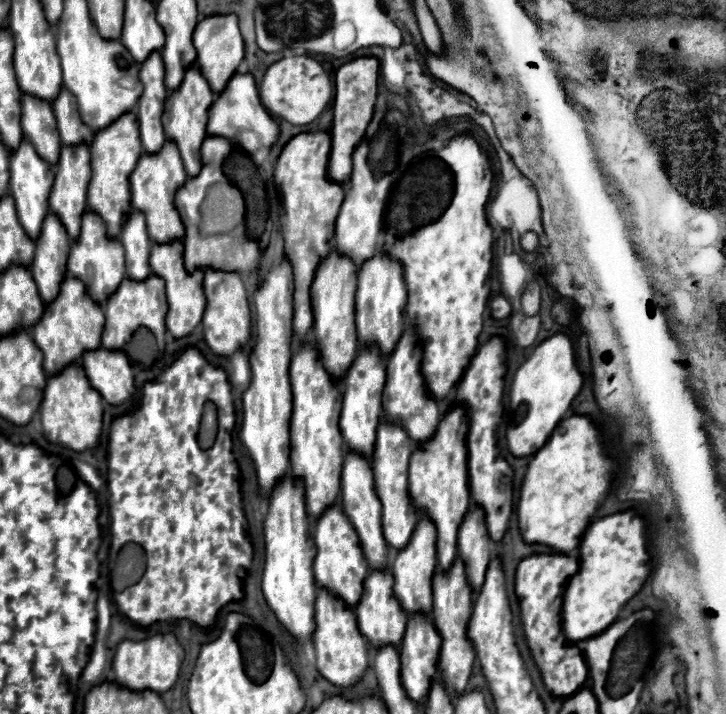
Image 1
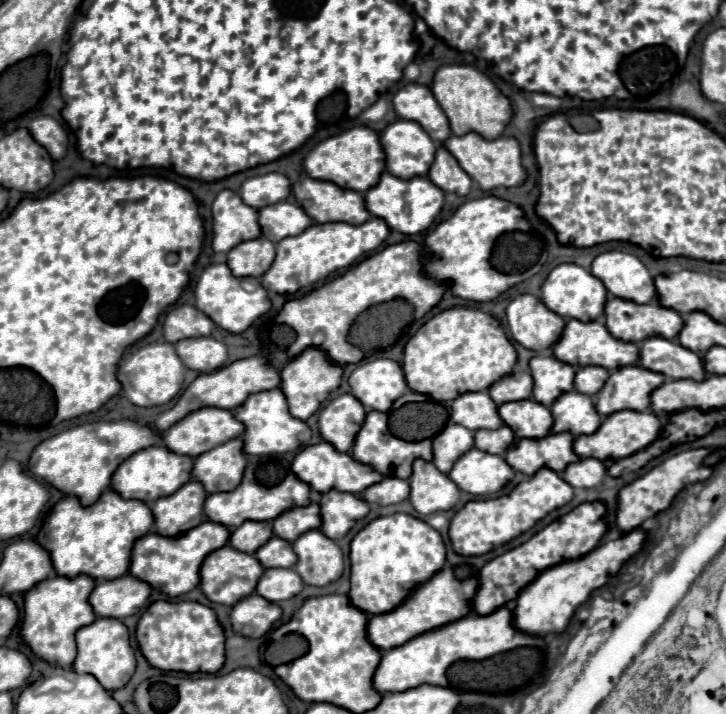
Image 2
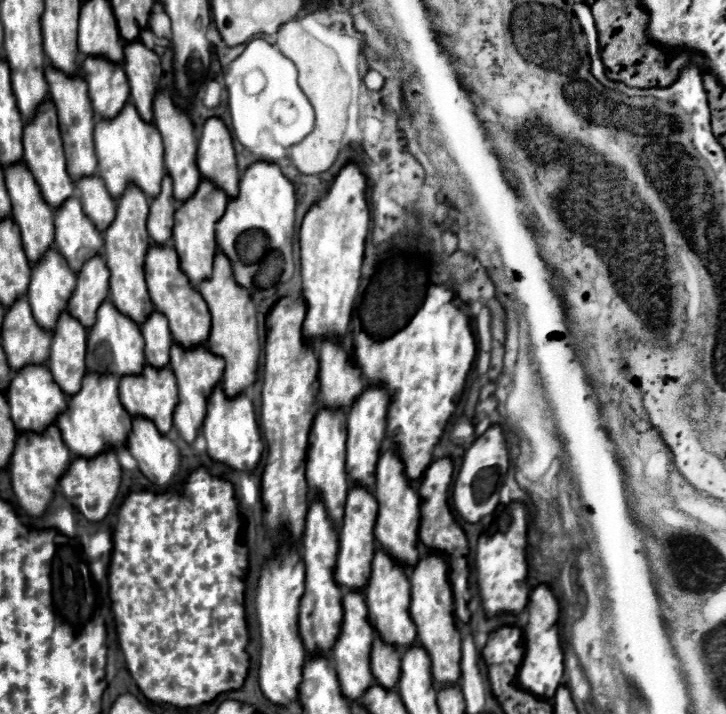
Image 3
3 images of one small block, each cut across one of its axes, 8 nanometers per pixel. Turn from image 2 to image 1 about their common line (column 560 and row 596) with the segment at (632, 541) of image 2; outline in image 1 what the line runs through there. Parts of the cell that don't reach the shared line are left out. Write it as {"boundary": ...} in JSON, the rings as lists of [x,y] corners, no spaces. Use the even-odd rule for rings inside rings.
{"boundary":[[[632,510],[600,518],[586,528],[578,544],[578,560],[578,574],[570,578],[562,598],[562,630],[572,644],[604,632],[648,578],[650,556],[646,552],[644,522]]]}

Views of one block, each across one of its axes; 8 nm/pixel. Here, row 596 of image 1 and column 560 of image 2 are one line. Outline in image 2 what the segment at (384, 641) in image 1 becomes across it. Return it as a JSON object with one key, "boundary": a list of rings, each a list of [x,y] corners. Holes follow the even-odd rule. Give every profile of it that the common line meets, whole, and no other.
{"boundary":[[[554,356],[532,358],[530,374],[534,376],[534,400],[544,406],[550,406],[560,394],[574,390],[576,368]]]}

